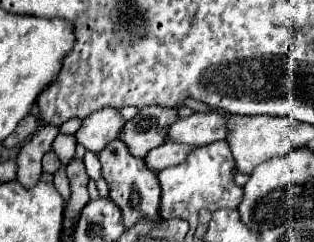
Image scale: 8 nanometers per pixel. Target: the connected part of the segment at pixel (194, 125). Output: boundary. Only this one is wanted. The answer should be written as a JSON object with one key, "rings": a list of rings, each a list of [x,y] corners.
{"rings":[[[221,111],[215,113],[193,113],[189,117],[183,117],[175,121],[167,129],[167,139],[191,147],[203,147],[213,141],[225,139],[225,119]]]}

